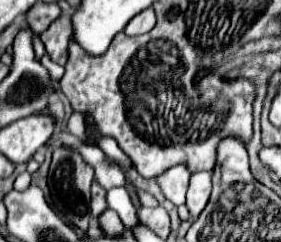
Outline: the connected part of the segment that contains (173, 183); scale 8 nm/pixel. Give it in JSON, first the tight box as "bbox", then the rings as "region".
{"bbox":[157,166,189,206],"region":[[[173,166],[161,176],[157,176],[157,184],[167,200],[171,200],[175,206],[185,204],[185,192],[187,192],[187,178],[189,170],[185,166]]]}

